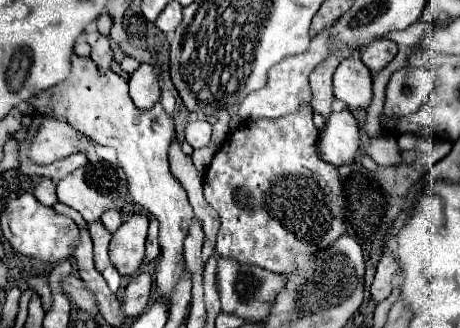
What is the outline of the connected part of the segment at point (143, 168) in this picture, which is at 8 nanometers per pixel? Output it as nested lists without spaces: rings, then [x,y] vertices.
[[[73,55],[71,75],[63,83],[57,83],[55,87],[49,87],[43,93],[39,93],[29,103],[35,107],[35,119],[33,119],[33,127],[29,129],[29,137],[25,141],[21,141],[19,171],[25,175],[43,175],[53,181],[59,181],[85,163],[85,153],[75,153],[67,159],[55,161],[53,165],[31,165],[31,161],[27,157],[29,141],[37,133],[43,117],[65,119],[69,125],[73,125],[79,133],[89,137],[93,143],[117,149],[119,163],[129,177],[129,193],[131,193],[133,201],[159,219],[161,255],[159,255],[159,263],[157,263],[155,283],[157,283],[157,295],[165,301],[167,307],[171,307],[171,295],[175,291],[179,277],[185,271],[183,239],[193,221],[193,209],[187,201],[187,193],[185,193],[183,185],[169,171],[167,151],[169,151],[171,139],[175,135],[171,117],[165,113],[161,103],[157,103],[149,111],[135,109],[135,105],[129,97],[129,91],[127,91],[125,77],[119,77],[113,71],[99,75],[97,65],[89,57],[77,57],[77,55]]]

